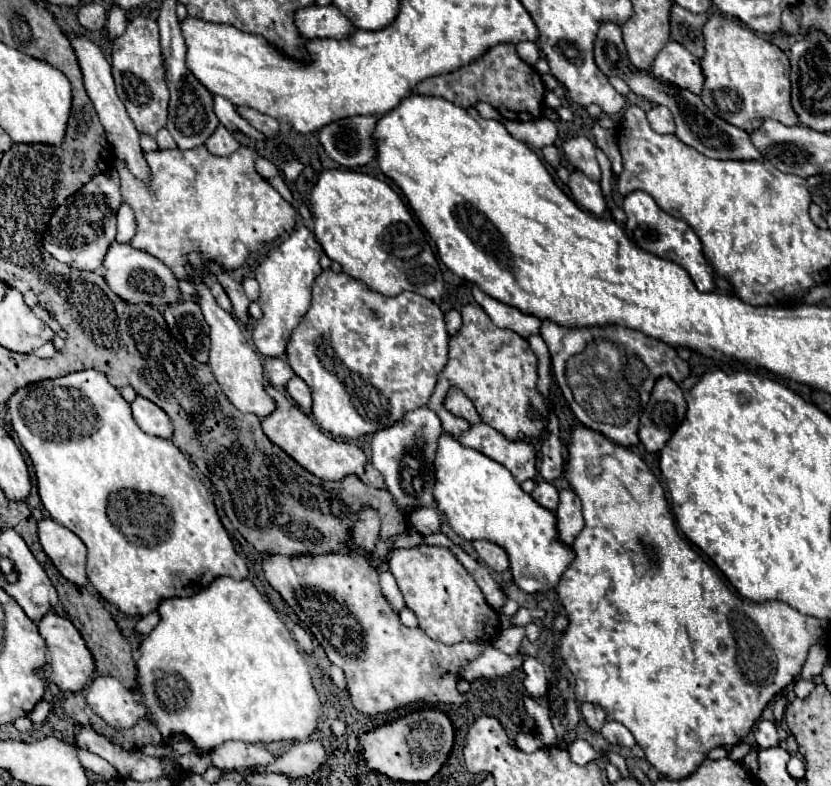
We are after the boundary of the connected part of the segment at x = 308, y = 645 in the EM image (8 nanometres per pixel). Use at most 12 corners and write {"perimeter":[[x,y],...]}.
{"perimeter":[[296,625],[292,637],[298,649],[306,655],[312,655],[314,645],[312,637]]}

